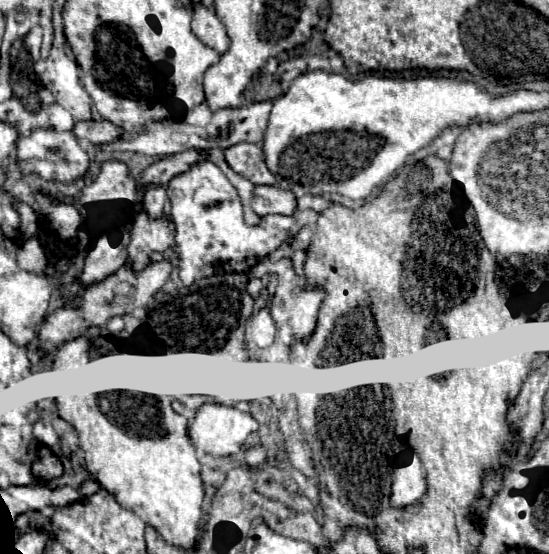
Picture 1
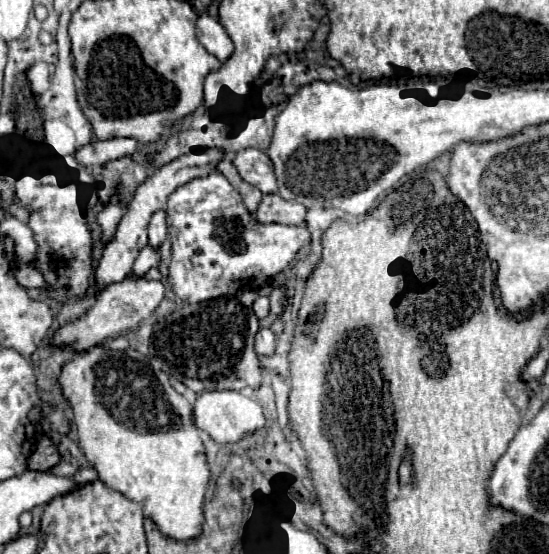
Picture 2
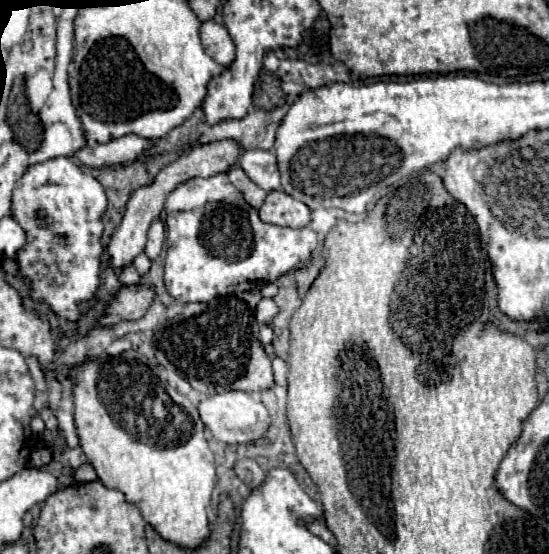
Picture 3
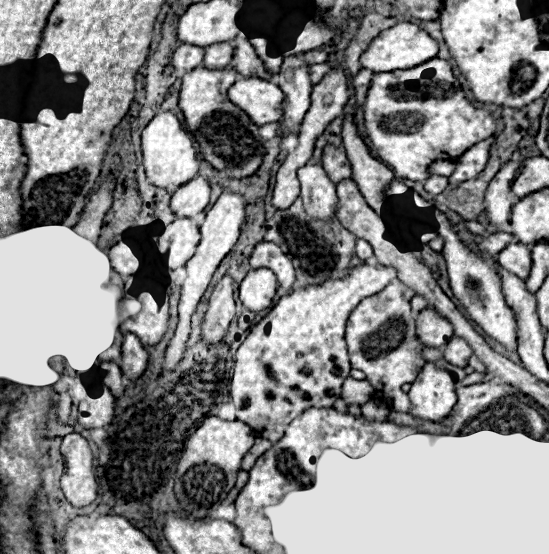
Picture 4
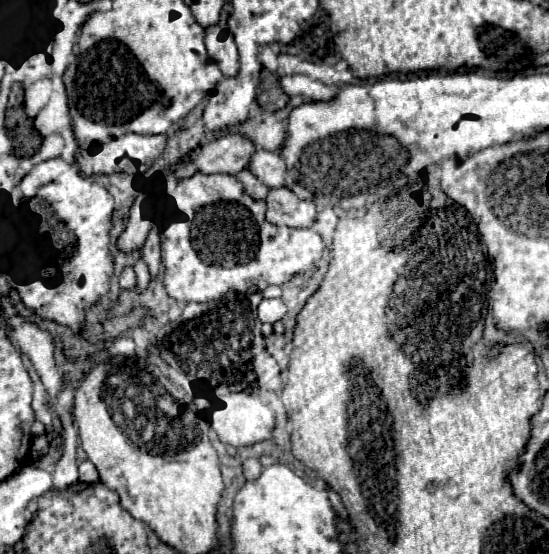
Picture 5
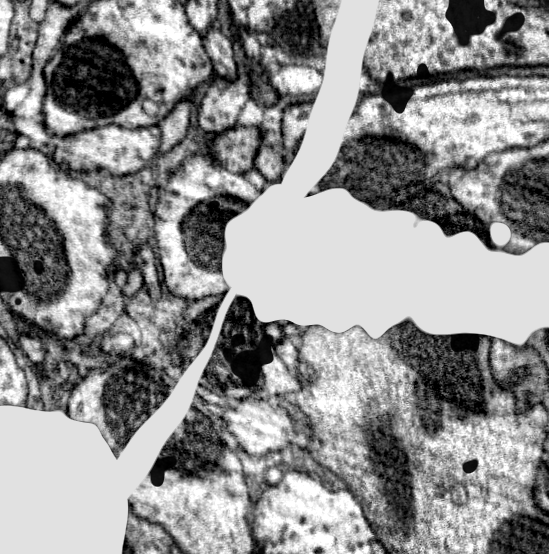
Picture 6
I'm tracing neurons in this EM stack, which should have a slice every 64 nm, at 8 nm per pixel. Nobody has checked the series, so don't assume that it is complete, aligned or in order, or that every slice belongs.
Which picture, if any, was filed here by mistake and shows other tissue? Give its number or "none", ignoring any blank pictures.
4

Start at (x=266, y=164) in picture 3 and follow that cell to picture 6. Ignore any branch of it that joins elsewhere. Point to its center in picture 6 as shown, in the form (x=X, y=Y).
(x=271, y=165)

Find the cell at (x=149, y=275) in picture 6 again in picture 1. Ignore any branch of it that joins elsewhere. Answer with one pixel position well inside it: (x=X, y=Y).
(x=155, y=194)

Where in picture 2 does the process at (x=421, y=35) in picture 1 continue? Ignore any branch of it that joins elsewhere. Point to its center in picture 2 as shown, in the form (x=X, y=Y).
(x=437, y=13)

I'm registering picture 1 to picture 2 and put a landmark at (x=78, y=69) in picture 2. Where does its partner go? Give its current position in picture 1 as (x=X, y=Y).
(x=74, y=48)

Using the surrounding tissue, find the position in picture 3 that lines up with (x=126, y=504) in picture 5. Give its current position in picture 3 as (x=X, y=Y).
(x=126, y=504)

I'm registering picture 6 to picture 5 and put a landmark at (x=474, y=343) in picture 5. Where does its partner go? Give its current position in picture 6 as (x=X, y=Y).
(x=485, y=348)

